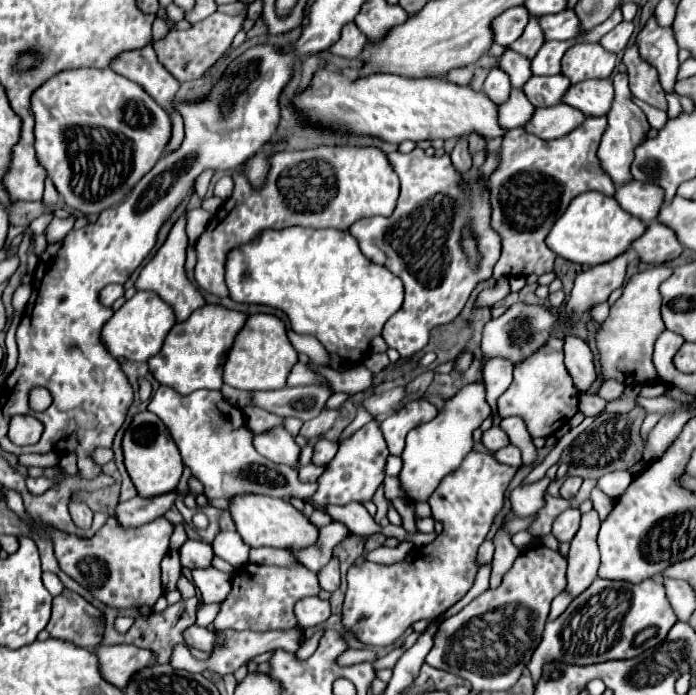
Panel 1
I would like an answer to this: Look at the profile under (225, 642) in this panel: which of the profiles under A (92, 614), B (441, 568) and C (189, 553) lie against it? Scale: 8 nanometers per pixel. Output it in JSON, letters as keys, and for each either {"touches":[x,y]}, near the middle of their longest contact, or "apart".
{"A":"apart","B":"apart","C":"apart"}

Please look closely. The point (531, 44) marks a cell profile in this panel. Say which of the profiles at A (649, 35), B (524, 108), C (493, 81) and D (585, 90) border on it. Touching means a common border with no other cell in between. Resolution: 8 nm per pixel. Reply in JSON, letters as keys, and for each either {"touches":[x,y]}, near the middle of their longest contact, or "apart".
{"A":"apart","B":"apart","C":"apart","D":"apart"}

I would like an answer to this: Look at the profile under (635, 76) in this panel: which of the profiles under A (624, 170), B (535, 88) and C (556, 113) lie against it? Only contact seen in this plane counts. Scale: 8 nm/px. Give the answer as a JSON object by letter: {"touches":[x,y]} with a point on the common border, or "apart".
{"A":{"touches":[627,84]},"B":"apart","C":"apart"}

